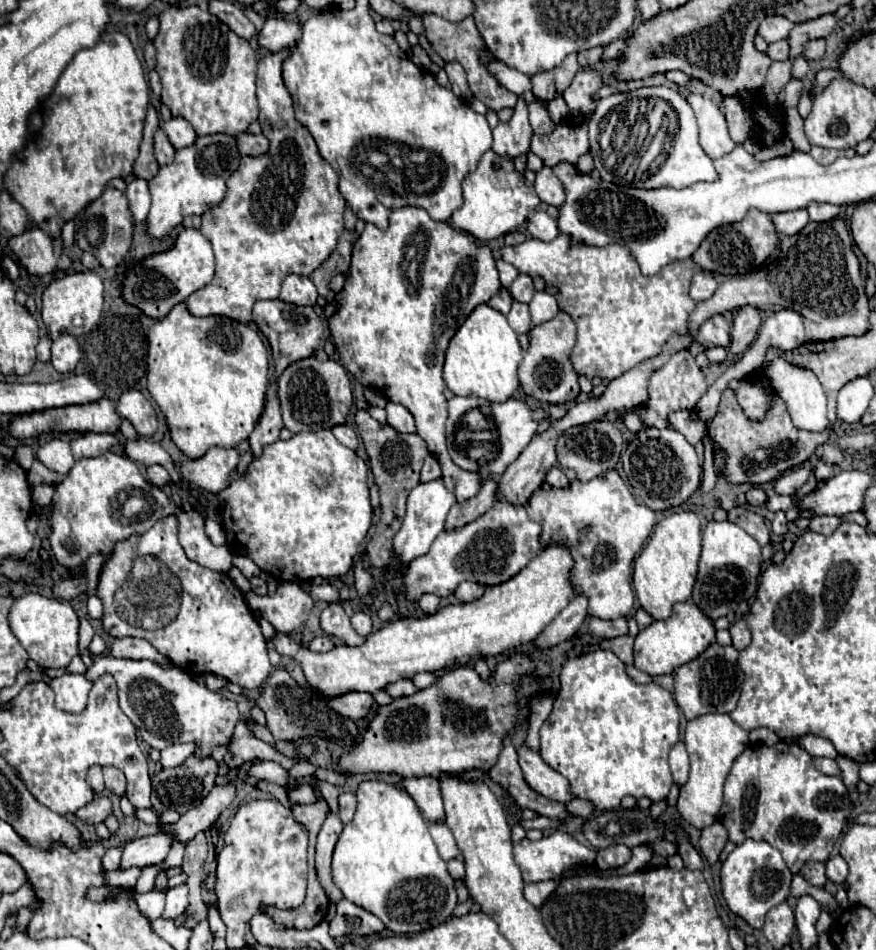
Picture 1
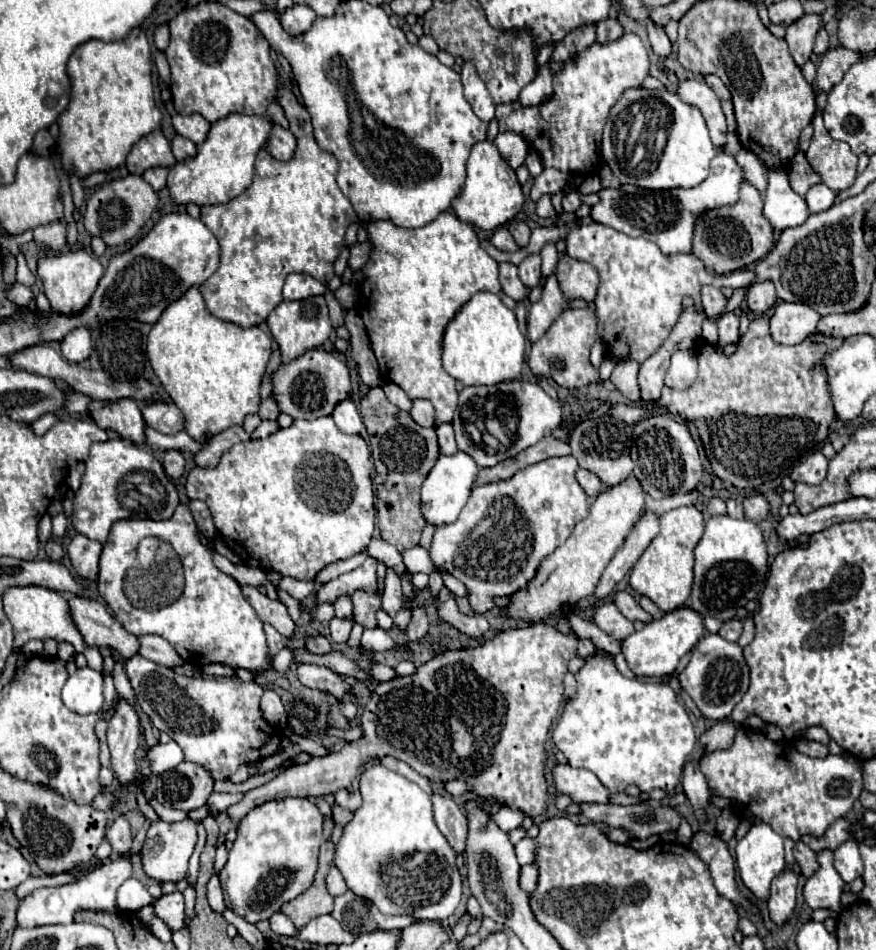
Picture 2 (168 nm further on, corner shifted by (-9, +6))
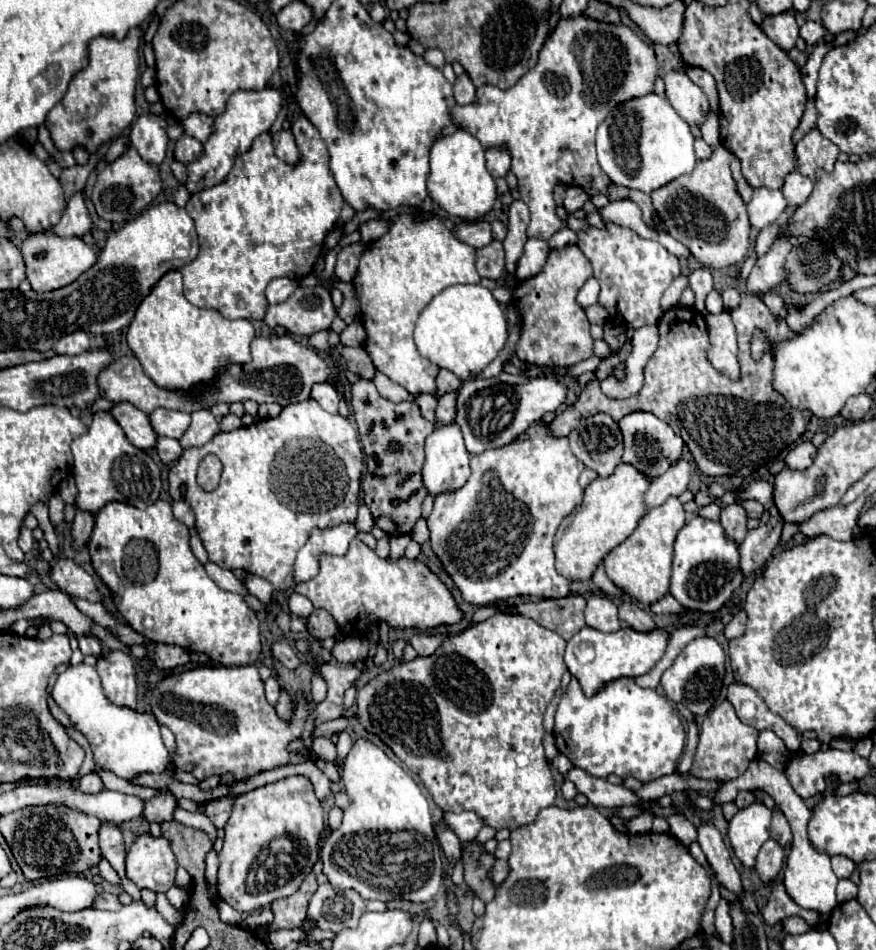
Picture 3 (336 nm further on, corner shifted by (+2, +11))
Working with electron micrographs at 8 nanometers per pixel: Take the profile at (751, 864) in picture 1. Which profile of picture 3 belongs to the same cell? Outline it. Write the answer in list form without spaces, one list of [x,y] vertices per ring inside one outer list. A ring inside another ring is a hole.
[[[750,804],[730,820],[728,828],[730,844],[738,860],[748,870],[754,868],[762,844],[770,840],[770,818],[772,812],[764,804]]]

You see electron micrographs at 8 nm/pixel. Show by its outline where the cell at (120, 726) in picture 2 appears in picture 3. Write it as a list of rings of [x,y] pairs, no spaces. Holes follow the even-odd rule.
[[[114,650],[106,656],[98,658],[98,674],[102,680],[104,696],[112,700],[112,704],[120,704],[124,708],[136,708],[136,682],[134,682],[134,662],[126,652]]]

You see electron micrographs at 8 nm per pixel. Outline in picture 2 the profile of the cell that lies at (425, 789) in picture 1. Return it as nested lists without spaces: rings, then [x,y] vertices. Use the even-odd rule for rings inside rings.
[[[433,793],[433,811],[435,811],[435,823],[439,831],[445,835],[449,845],[455,853],[465,851],[467,841],[467,817],[461,813],[461,809],[455,805],[451,795],[439,795]]]

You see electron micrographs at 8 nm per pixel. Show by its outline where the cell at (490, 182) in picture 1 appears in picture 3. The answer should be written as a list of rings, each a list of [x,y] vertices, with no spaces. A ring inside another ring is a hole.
[[[458,130],[452,136],[440,138],[432,146],[428,192],[430,192],[430,198],[440,208],[444,208],[450,216],[456,216],[462,220],[478,220],[492,210],[498,198],[496,182],[486,168],[484,148],[472,134],[468,134],[466,130]]]

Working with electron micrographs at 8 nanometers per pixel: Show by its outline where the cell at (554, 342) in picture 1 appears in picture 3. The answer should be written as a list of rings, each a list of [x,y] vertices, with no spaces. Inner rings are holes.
[[[564,246],[552,250],[546,266],[534,278],[520,282],[514,290],[514,306],[518,308],[524,324],[516,356],[522,364],[558,366],[566,368],[588,360],[592,356],[590,324],[584,310],[576,304],[576,294],[592,276],[592,266],[578,246]]]

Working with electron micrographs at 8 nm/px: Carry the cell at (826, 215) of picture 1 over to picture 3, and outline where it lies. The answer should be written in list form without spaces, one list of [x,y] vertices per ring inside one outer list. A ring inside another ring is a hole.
[[[794,170],[792,174],[786,176],[782,192],[790,206],[802,206],[808,200],[808,196],[812,194],[812,188],[814,188],[814,182],[808,176],[802,176],[800,172]]]

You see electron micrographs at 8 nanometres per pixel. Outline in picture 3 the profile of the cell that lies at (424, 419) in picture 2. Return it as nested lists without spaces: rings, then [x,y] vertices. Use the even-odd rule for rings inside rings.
[[[420,394],[420,396],[414,398],[414,404],[420,408],[420,414],[422,414],[426,420],[434,422],[434,408],[436,408],[436,404],[438,404],[438,400],[436,400],[434,396],[430,396],[430,394]]]

